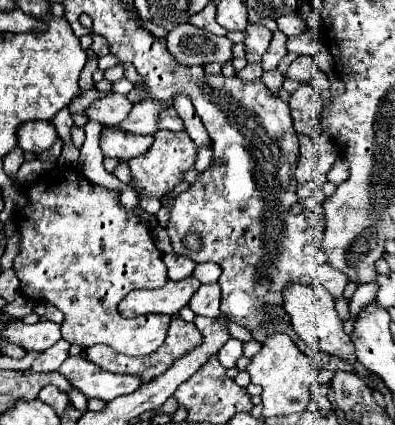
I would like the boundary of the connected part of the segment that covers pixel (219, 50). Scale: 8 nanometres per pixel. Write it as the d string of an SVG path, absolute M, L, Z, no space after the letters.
M181 24L167 34L167 48L181 66L205 66L211 62L231 62L233 42L227 36L215 36L193 24Z

